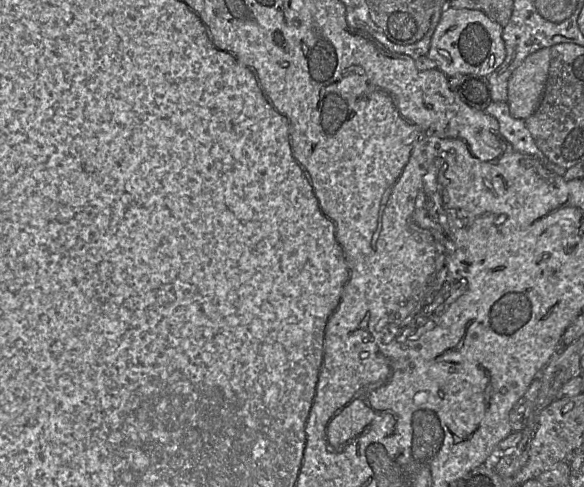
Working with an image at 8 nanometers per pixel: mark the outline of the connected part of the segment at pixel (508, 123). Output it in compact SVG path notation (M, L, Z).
M494 102L485 109L499 124L501 135L518 152L534 156L549 170L564 176L567 169L550 161L536 145L523 119L513 118L507 102Z

